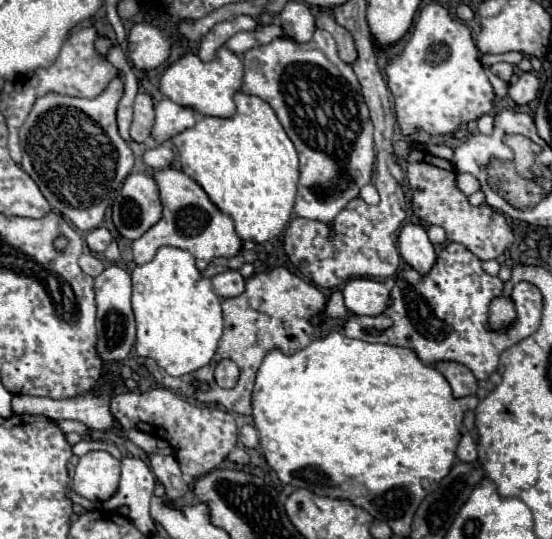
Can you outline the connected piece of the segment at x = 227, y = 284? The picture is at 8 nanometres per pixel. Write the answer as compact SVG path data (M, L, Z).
M236 270L222 272L212 278L212 286L220 298L234 298L244 292L244 278Z

